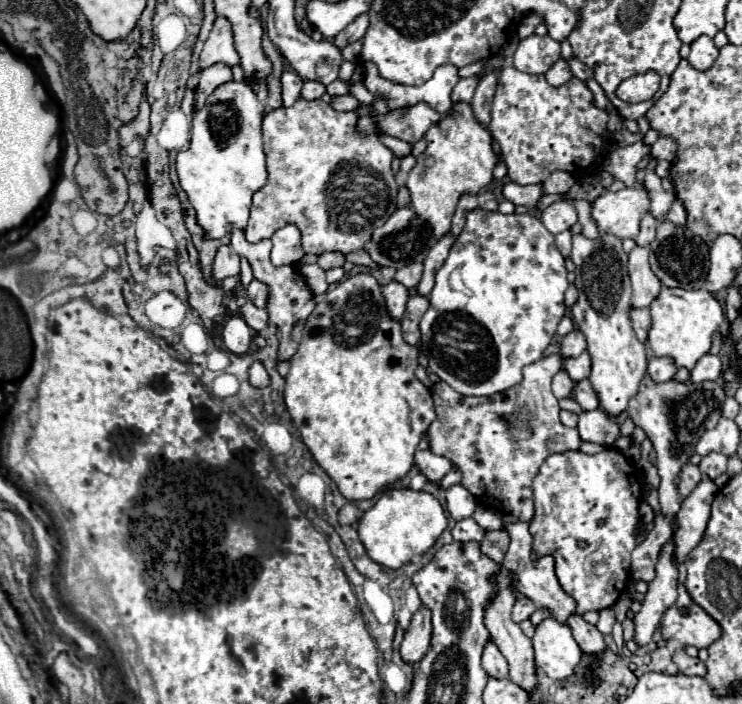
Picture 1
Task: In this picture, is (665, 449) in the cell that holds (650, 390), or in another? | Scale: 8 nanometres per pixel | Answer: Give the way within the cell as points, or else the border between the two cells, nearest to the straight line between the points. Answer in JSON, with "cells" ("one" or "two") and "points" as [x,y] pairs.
{"cells":"one","points":[[664,437]]}

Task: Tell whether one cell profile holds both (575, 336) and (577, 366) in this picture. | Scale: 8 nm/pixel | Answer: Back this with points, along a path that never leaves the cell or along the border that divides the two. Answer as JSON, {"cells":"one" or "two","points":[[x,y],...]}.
{"cells":"two","points":[[563,360],[572,357],[578,357],[578,355],[581,355],[585,350],[587,350]]}

